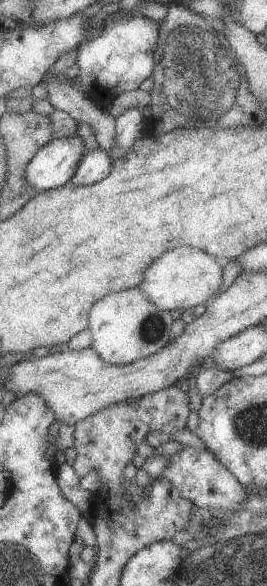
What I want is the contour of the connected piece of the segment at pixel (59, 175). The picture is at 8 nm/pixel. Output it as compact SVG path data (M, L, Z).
M73 134L52 139L27 164L25 180L36 193L66 186L77 173L87 150L84 138Z

